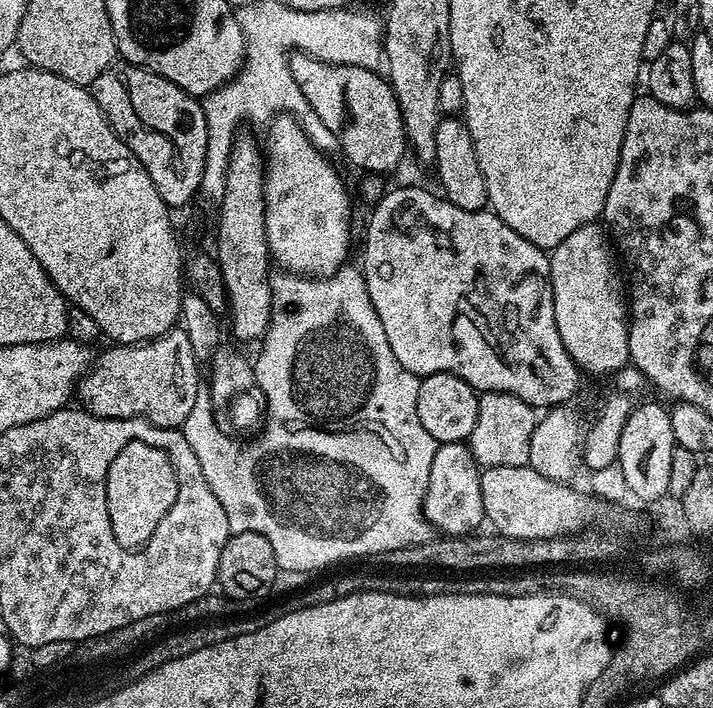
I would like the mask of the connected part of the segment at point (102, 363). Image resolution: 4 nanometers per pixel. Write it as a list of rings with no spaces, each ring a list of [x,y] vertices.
[[[171,328],[156,340],[149,340],[139,346],[126,344],[108,346],[104,353],[95,357],[94,363],[76,385],[74,392],[80,401],[79,407],[86,412],[106,418],[130,418],[139,416],[141,420],[149,420],[154,426],[163,428],[180,428],[186,422],[186,414],[194,410],[194,402],[202,395],[200,388],[201,365],[194,358],[194,350],[190,350],[190,338],[186,338],[183,328]]]

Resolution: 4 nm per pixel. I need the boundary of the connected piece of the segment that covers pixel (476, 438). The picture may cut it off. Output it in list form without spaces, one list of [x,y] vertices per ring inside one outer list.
[[[486,392],[478,402],[478,422],[467,438],[467,445],[481,469],[494,466],[525,466],[530,458],[530,438],[538,421],[533,405],[505,392]]]

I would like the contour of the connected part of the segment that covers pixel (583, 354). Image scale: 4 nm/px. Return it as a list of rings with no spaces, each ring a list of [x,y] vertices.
[[[596,222],[574,230],[570,238],[551,249],[548,265],[554,294],[554,318],[570,358],[574,358],[585,373],[593,372],[601,378],[625,367],[629,363],[630,308],[609,233]]]

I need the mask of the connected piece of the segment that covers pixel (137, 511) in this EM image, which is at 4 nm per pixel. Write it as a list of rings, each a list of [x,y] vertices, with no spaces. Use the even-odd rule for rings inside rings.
[[[131,440],[118,452],[107,471],[107,514],[118,544],[124,548],[143,547],[161,521],[167,519],[177,497],[176,471],[165,449]]]

